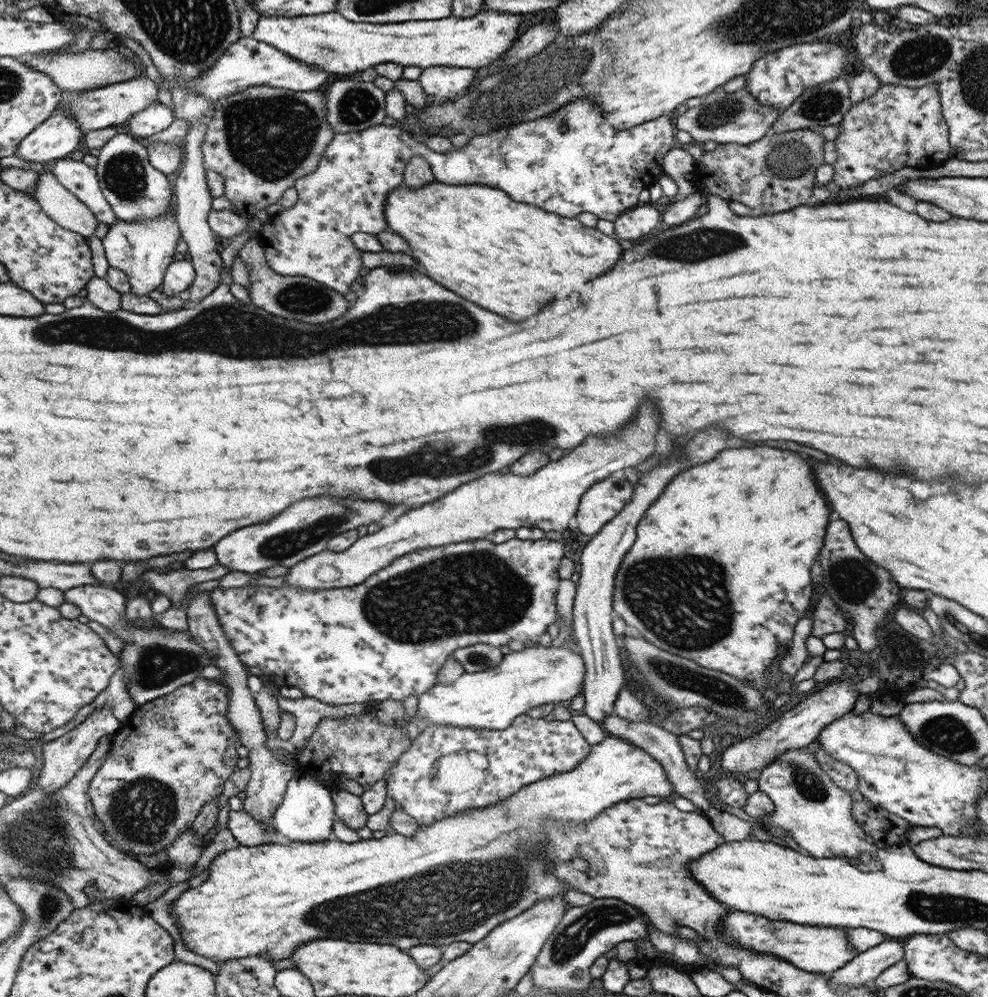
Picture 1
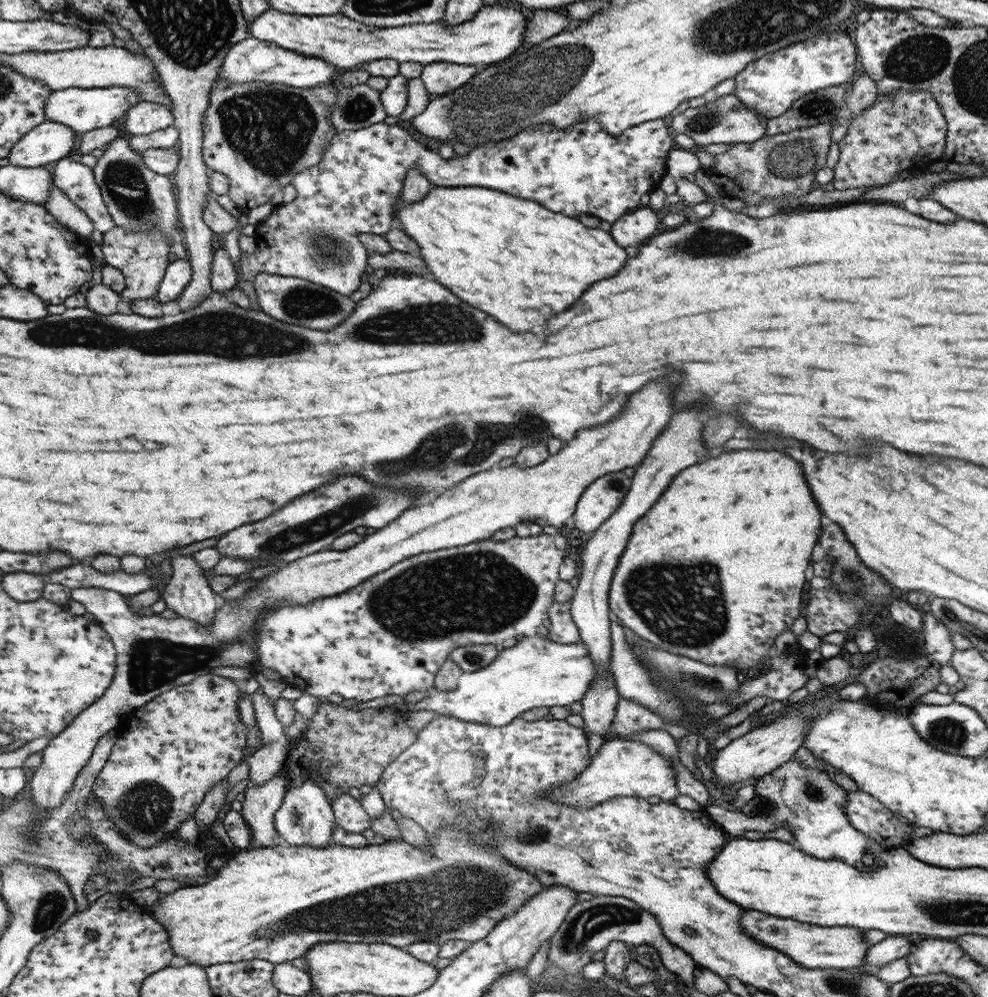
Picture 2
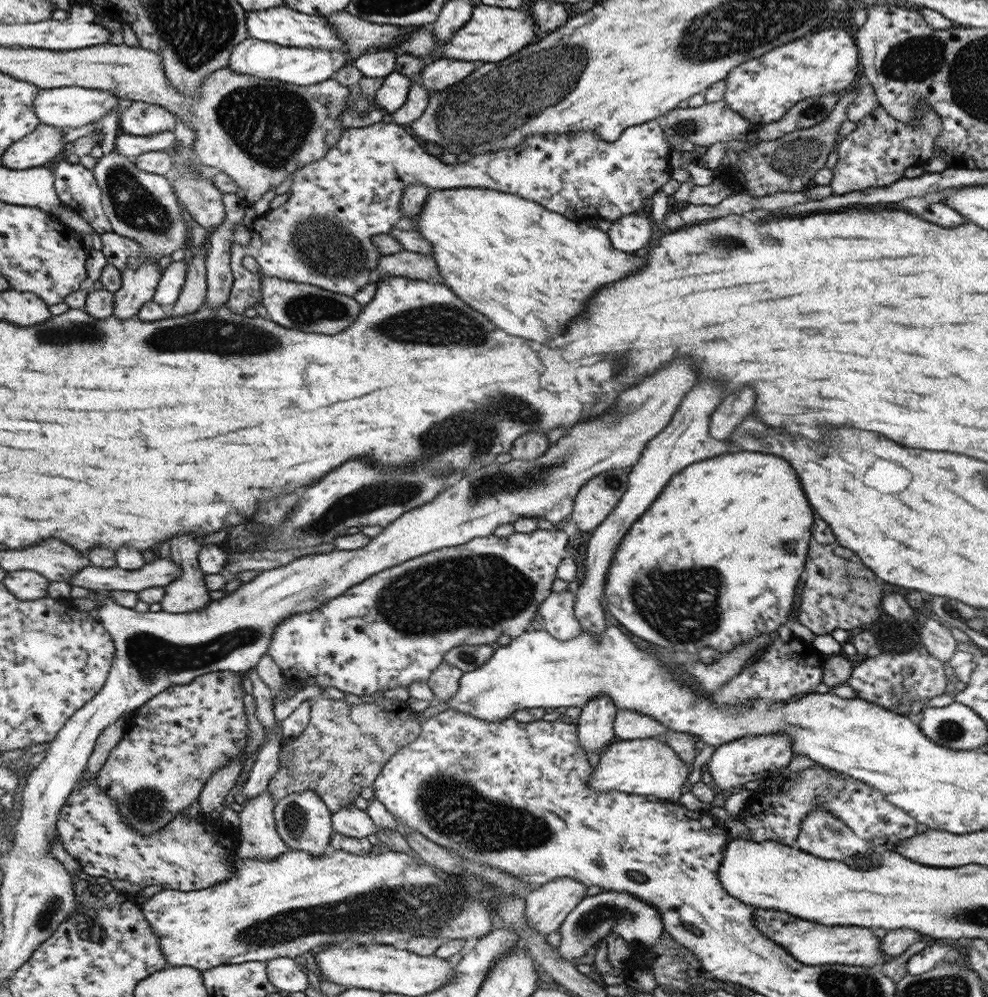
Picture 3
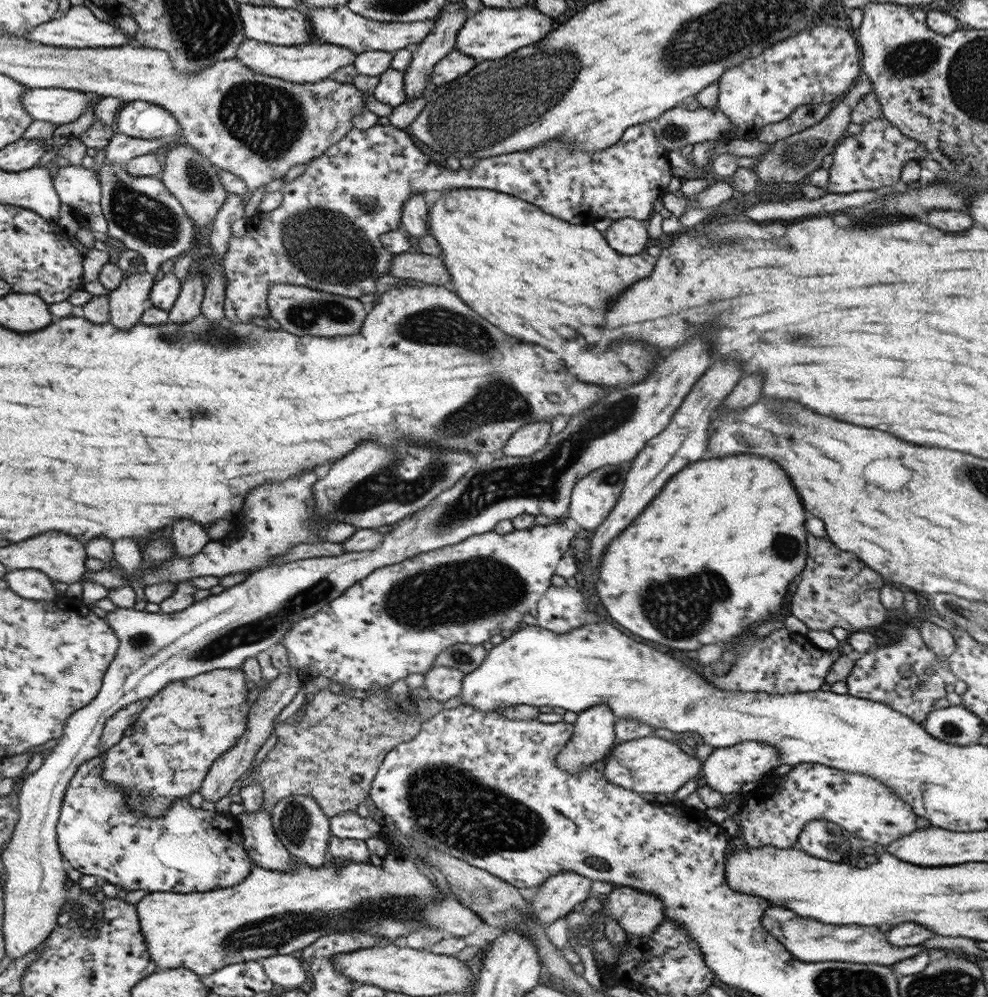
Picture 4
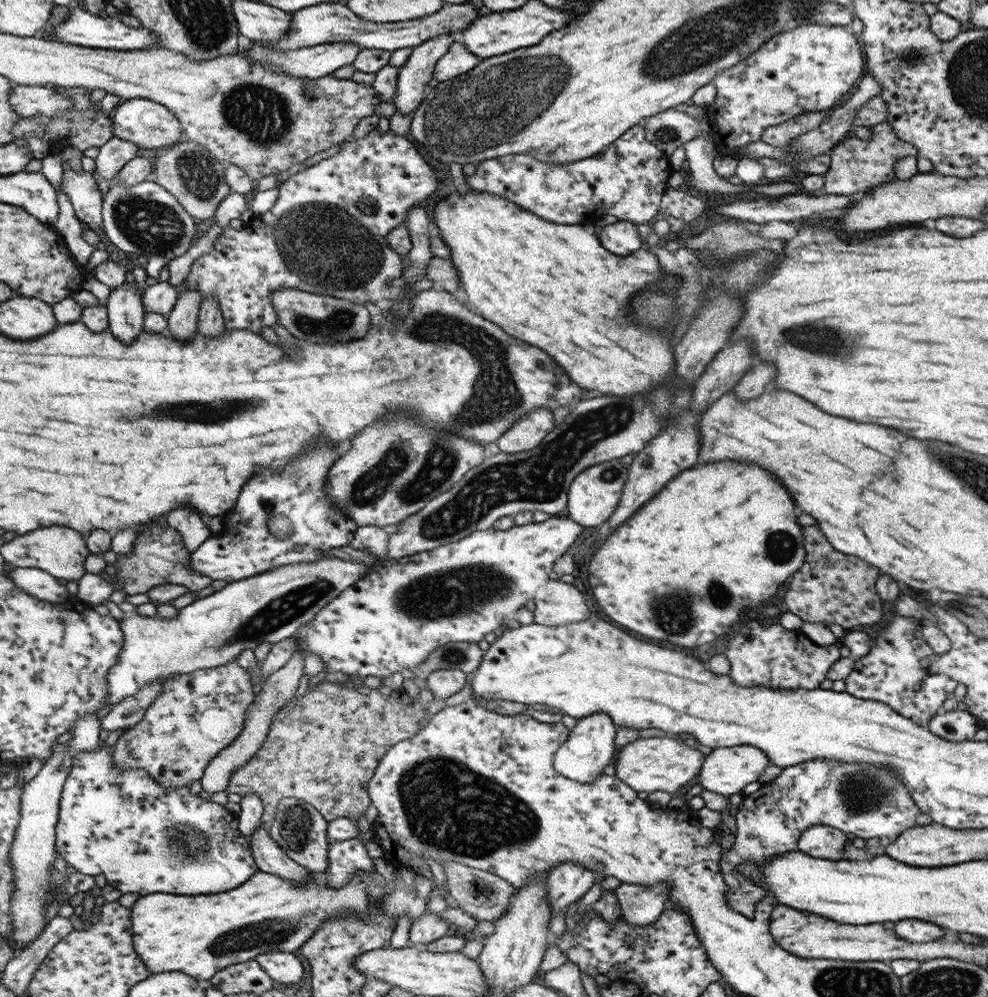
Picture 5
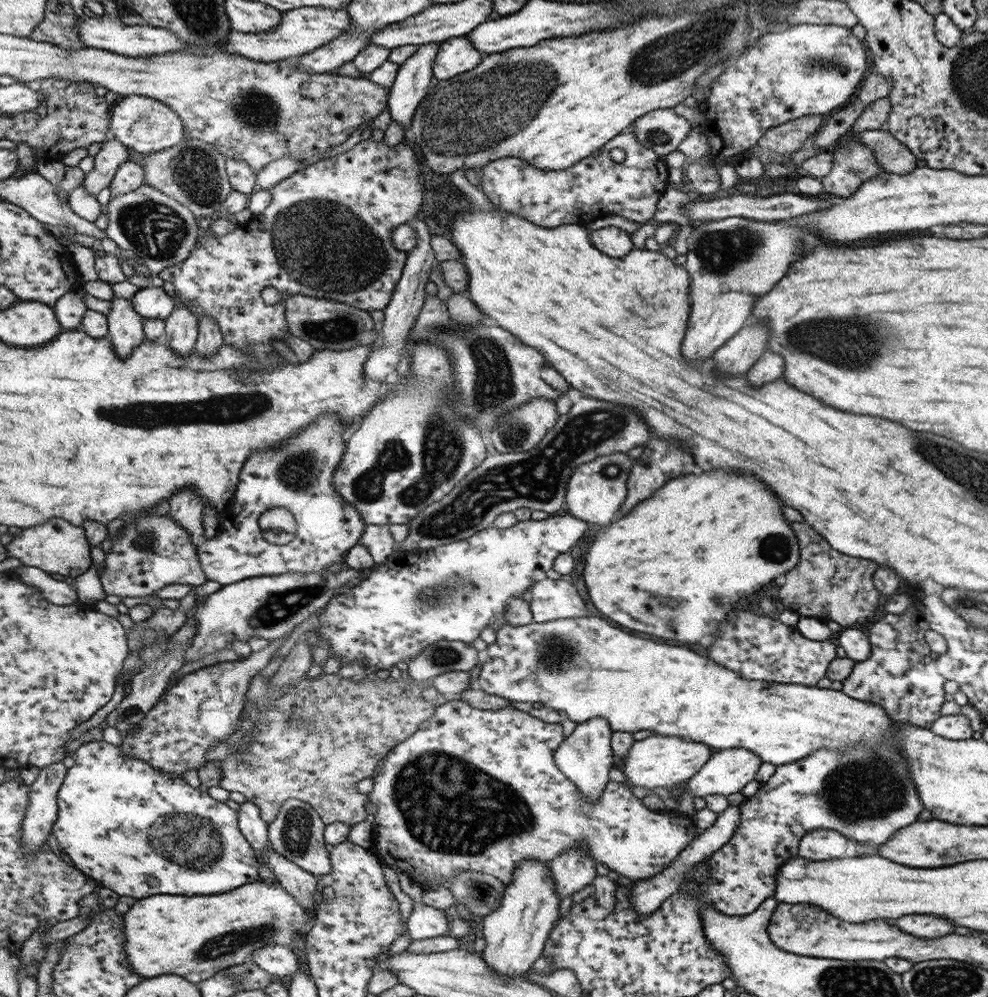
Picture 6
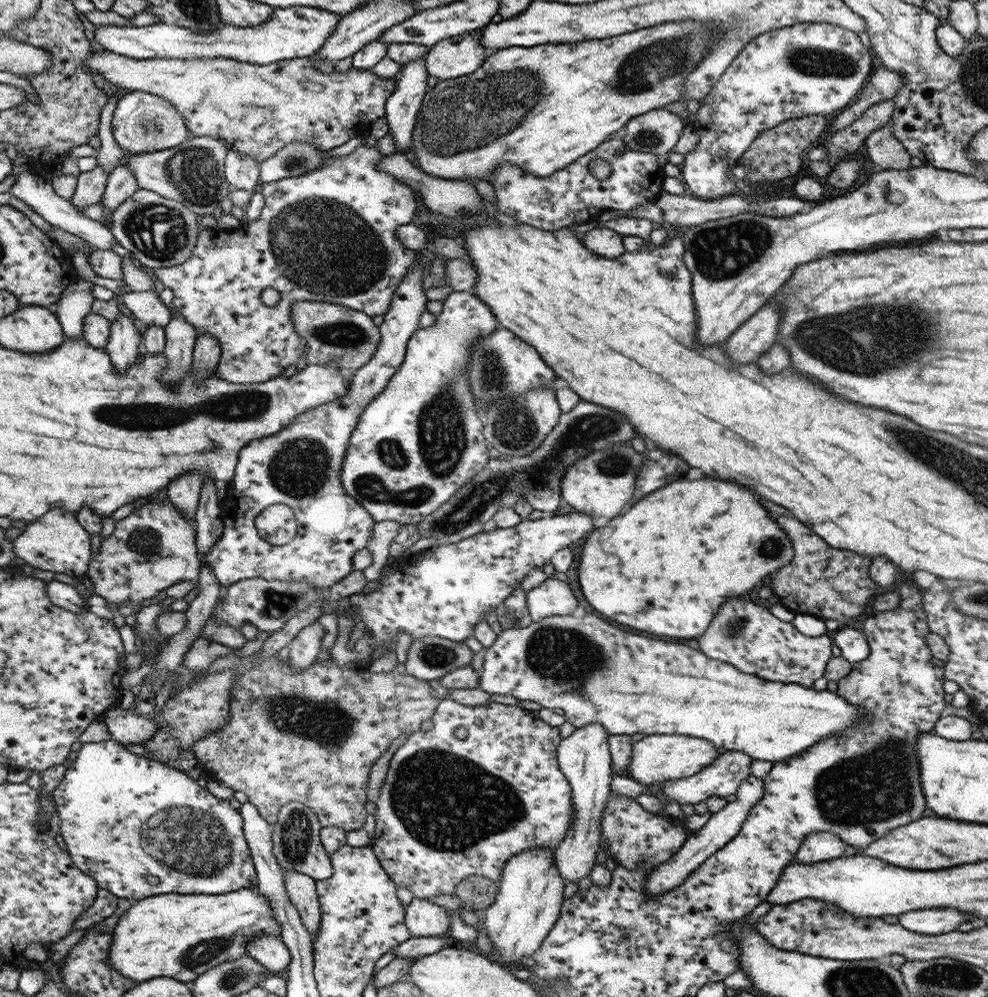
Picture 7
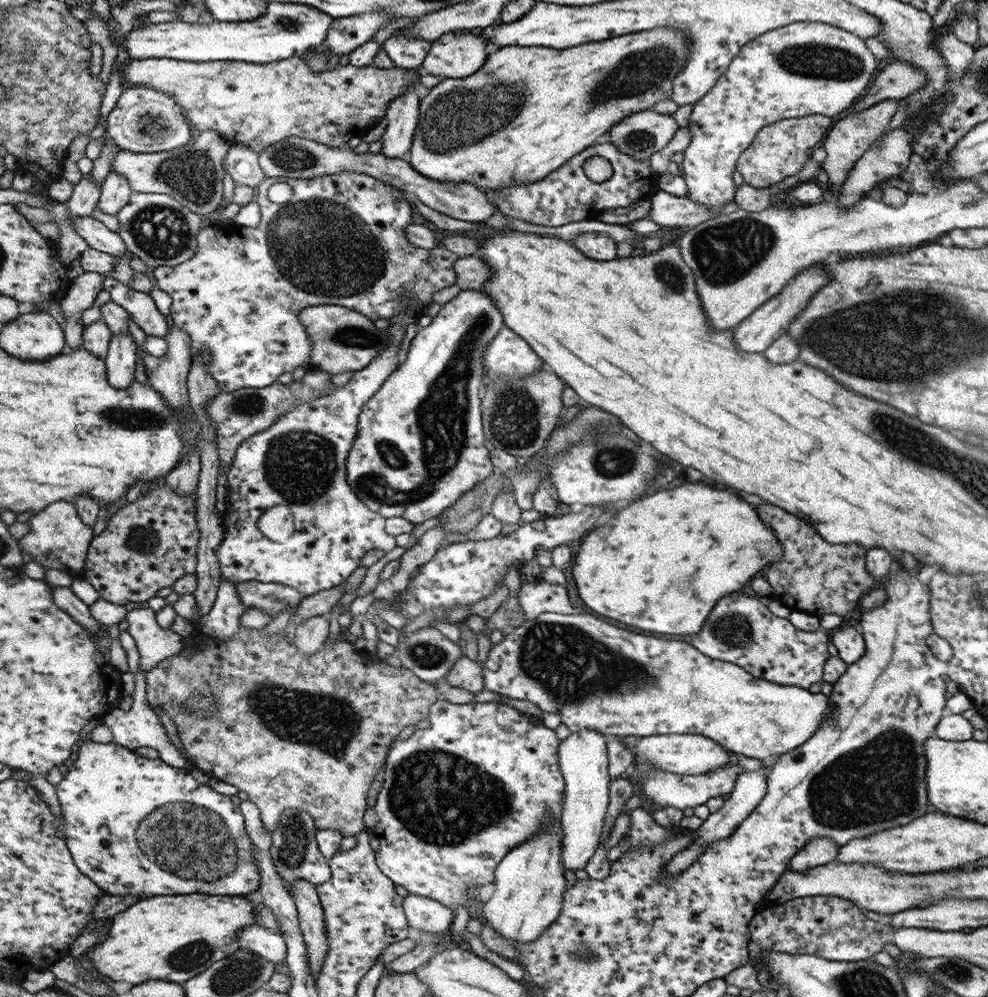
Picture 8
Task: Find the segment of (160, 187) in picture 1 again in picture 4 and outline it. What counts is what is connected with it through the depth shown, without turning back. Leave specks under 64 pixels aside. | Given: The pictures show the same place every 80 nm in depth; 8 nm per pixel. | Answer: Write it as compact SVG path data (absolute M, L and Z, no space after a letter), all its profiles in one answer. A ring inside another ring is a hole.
M104 161L97 179L101 184L101 207L108 221L108 236L120 240L125 250L138 252L145 262L146 271L152 276L156 275L163 262L190 250L194 224L159 176L135 177L128 172L126 164Z

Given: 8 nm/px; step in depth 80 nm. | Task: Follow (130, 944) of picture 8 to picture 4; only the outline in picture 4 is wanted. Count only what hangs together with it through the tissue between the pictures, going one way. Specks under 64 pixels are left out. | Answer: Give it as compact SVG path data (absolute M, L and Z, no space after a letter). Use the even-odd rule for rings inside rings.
M390 851L382 859L381 866L375 866L371 861L346 861L337 867L333 860L311 867L304 861L292 861L287 871L256 865L242 883L231 887L208 892L153 892L145 895L135 905L151 959L161 970L187 968L203 978L229 964L303 951L325 934L333 932L366 932L393 943L399 936L407 937L419 928L433 926L444 932L444 938L449 936L462 940L483 924L479 913L468 907L465 901L460 901L453 892L448 896L441 893L432 880L401 853Z

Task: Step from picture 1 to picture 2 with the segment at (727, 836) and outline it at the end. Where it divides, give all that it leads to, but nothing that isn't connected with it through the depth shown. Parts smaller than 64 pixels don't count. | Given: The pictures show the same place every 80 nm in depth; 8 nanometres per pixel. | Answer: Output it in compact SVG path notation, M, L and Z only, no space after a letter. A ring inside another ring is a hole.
M792 757L774 772L758 778L756 793L765 797L774 805L770 815L751 816L741 811L730 811L712 802L705 811L713 822L728 835L729 839L744 837L746 830L768 832L777 828L777 824L789 824L796 840L795 847L801 852L819 860L840 860L848 864L861 862L865 853L872 853L878 844L863 832L857 831L845 813L847 796L844 789L816 768L809 768Z

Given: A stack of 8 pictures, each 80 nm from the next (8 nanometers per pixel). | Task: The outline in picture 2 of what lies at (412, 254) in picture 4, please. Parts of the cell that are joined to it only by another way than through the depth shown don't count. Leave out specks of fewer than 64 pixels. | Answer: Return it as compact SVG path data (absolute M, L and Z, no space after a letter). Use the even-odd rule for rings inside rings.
M392 250L388 254L371 253L368 256L368 265L373 269L380 270L399 270L404 273L432 278L433 274L428 272L428 266L422 258L412 256L412 253L403 253Z

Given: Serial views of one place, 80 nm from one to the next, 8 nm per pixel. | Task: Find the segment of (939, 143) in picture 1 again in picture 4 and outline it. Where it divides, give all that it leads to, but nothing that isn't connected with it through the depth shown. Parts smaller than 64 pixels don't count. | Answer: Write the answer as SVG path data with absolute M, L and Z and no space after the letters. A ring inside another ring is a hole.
M884 116L864 123L857 135L842 138L832 153L834 162L829 168L829 183L826 188L834 194L887 189L899 185L902 168L907 162L921 161L930 156L924 144L906 136Z

